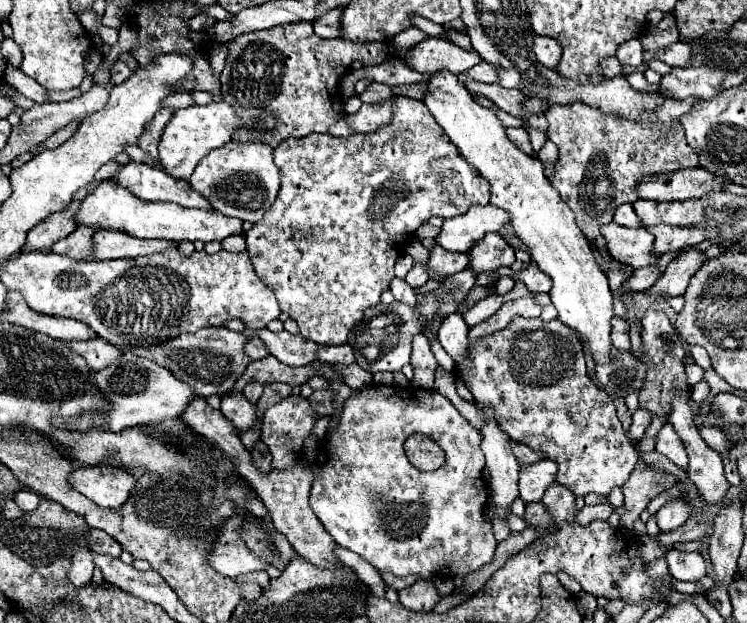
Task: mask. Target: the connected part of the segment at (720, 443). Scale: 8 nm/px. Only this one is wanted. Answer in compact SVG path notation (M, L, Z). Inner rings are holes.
M699 426L699 434L707 442L707 446L717 450L717 452L723 452L723 450L731 448L731 444L725 440L723 432L719 428L715 428L715 426Z

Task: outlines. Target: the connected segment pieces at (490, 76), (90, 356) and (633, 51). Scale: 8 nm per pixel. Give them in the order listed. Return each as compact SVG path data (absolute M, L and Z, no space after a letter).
M479 62L477 66L473 66L467 72L459 74L459 82L461 84L465 84L467 80L477 80L477 82L491 84L491 82L497 82L497 72L495 72L495 68L489 62Z
M103 338L71 340L71 342L65 342L65 346L69 350L73 350L75 354L79 354L91 370L101 370L101 368L117 362L117 358L121 356L121 350L117 350L117 346L111 346Z
M629 40L629 42L625 42L625 44L621 44L619 48L617 48L617 54L615 54L617 58L619 58L619 62L623 64L623 66L639 66L639 64L643 64L643 48L641 48L641 44L639 44L639 40Z

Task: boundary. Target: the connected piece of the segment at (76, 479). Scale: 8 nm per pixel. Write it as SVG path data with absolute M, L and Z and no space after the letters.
M95 466L73 470L69 474L69 484L95 504L103 508L117 508L127 500L135 486L135 478L125 468Z

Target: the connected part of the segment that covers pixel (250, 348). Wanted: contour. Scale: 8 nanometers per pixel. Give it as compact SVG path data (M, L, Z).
M249 338L245 344L245 352L251 360L259 360L259 358L269 356L269 350L265 348L265 344L259 338Z

